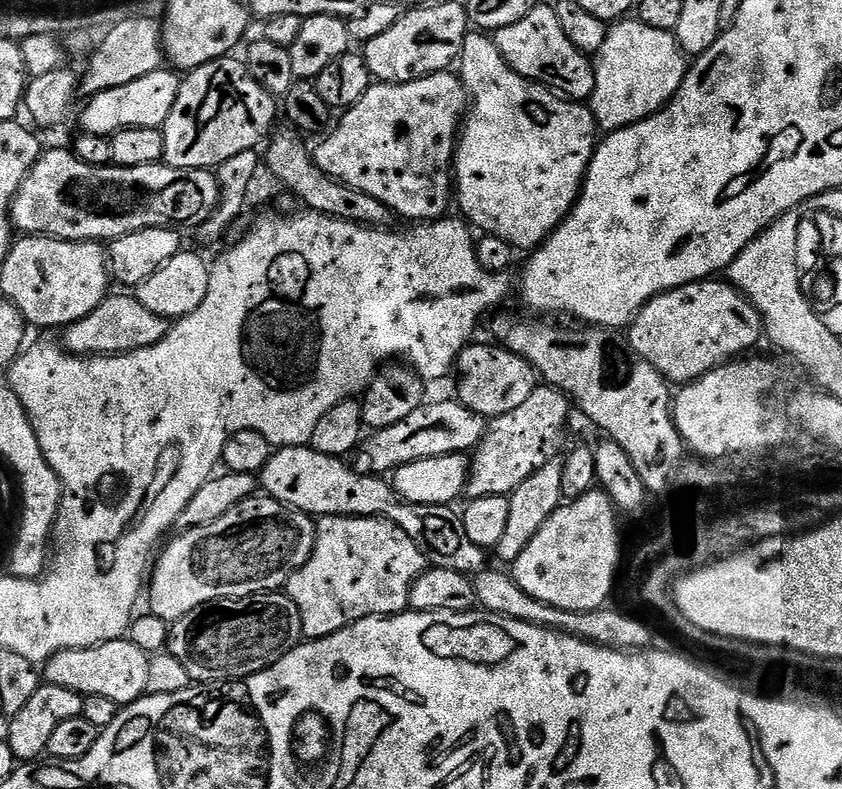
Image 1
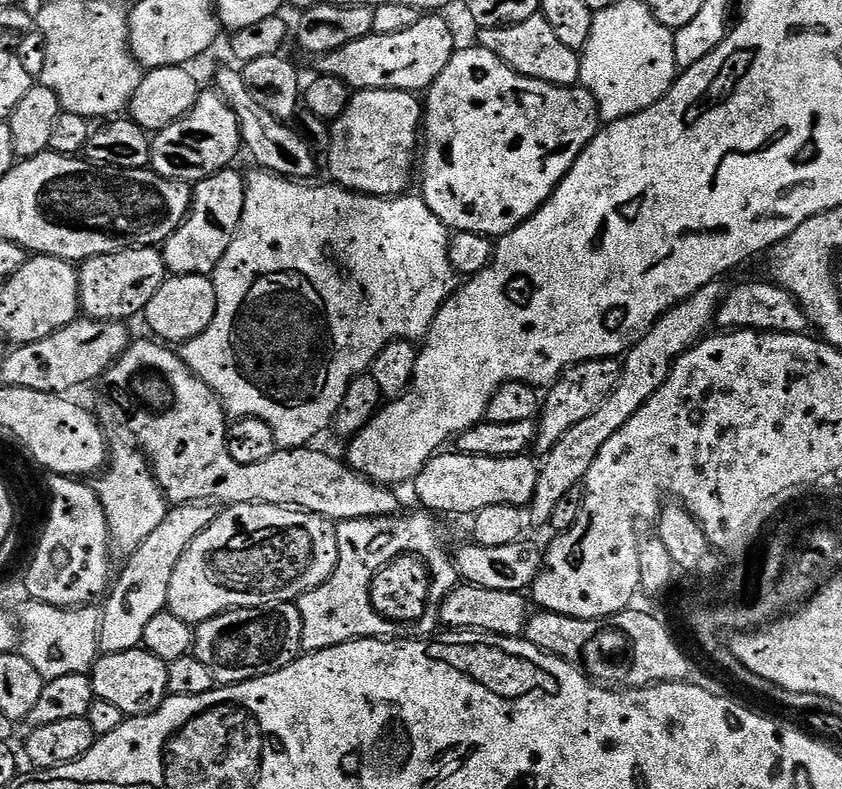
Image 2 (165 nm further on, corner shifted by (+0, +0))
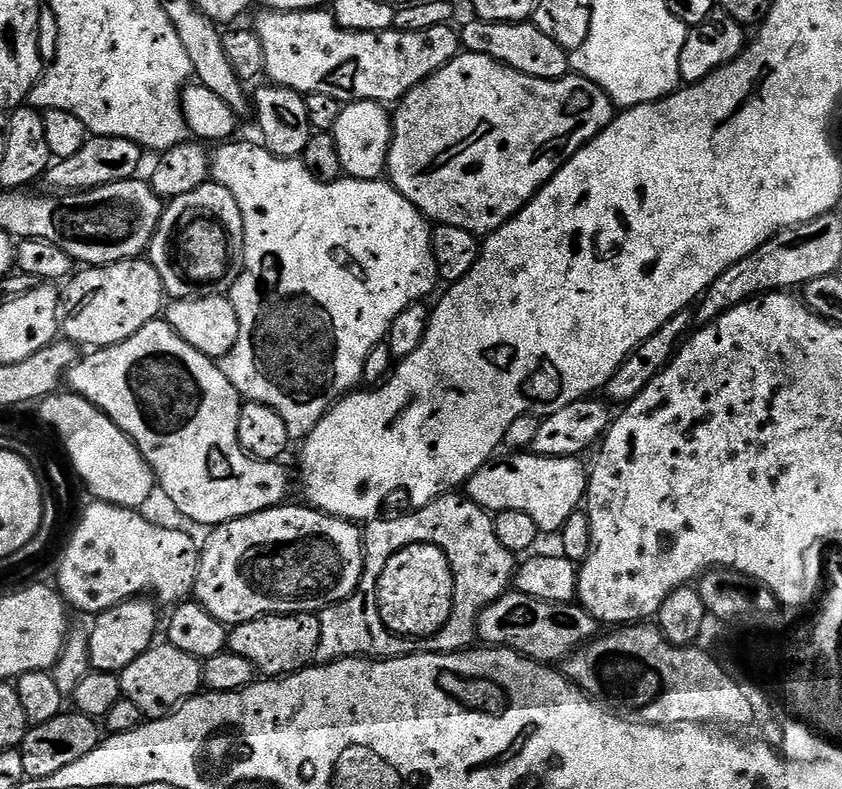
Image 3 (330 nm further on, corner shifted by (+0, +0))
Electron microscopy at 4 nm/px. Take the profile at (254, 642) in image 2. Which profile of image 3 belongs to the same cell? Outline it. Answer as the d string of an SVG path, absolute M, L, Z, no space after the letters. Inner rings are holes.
M290 612L259 616L235 625L228 633L227 651L246 658L264 678L283 678L313 663L320 641L320 618L311 612Z

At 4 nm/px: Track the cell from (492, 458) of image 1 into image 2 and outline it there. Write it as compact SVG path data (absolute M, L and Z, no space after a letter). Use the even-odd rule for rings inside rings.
M619 359L586 360L583 364L573 364L564 371L564 375L547 389L538 413L538 431L534 441L535 451L546 454L582 418L590 418L598 406L602 406L618 390L624 365ZM548 395L548 396L547 396Z

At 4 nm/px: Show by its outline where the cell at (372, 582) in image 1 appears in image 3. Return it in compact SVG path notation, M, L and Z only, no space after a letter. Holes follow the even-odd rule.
M445 494L430 501L425 508L408 510L405 516L384 519L377 518L363 525L364 573L356 593L319 613L320 641L315 655L319 663L331 664L334 660L349 658L391 658L417 651L418 645L414 642L398 641L393 636L385 635L376 619L375 604L372 603L372 584L375 583L376 573L380 572L392 549L399 548L400 544L408 544L411 540L435 541L447 554L454 574L454 608L442 633L426 642L429 651L457 652L467 649L475 641L476 620L480 612L486 605L492 604L497 596L509 591L514 576L513 553L498 542L498 534L494 534L492 525L493 517L467 494Z

